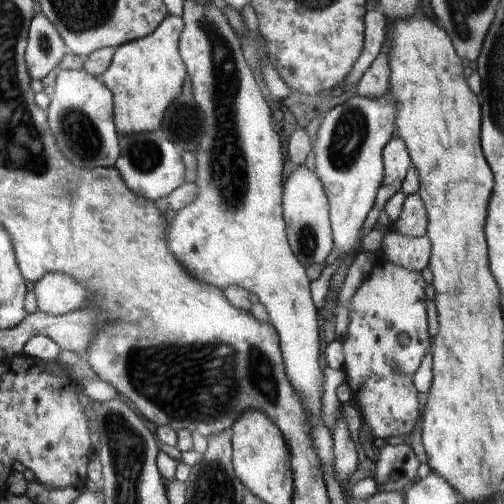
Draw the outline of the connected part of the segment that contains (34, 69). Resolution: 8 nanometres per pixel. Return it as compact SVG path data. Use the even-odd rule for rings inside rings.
M36 16L28 34L28 74L42 80L66 54L66 43L49 18Z

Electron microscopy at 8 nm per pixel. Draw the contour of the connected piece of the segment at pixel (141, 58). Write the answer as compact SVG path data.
M168 14L154 33L115 48L110 66L100 80L114 95L112 120L120 134L156 132L160 128L164 110L180 94L186 76L185 62L179 51L180 34L185 25L182 17Z

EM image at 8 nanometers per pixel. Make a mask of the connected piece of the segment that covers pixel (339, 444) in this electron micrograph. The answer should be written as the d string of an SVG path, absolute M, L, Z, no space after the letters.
M342 415L336 420L334 430L334 470L338 474L339 482L343 485L358 468L358 450L354 446L354 440L348 432L348 424Z

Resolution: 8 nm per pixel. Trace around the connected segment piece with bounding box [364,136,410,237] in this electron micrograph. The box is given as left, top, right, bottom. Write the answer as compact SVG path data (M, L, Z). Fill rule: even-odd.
M398 136L392 138L392 140L384 146L383 167L384 178L382 179L380 188L377 190L374 206L372 206L372 210L368 213L364 237L376 226L377 218L380 211L386 206L388 198L401 190L402 182L404 178L406 178L406 172L408 172L408 168L410 168L410 158L408 158L406 146L404 146L404 142L402 142Z

